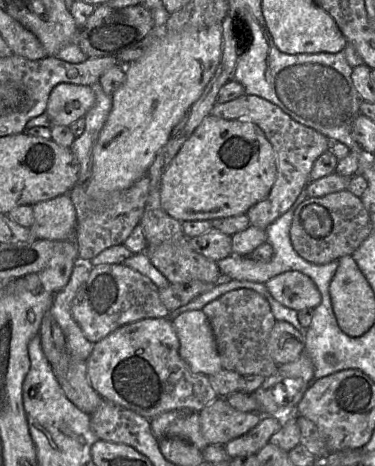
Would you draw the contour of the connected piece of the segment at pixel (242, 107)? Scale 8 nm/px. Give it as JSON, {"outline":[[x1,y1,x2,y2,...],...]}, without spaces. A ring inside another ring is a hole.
{"outline":[[244,94,232,101,215,104,210,115,224,120,246,120,256,124,272,145,275,153,276,179,268,197,245,214,250,225,266,231,268,226,285,214,305,189,316,159,328,151,331,141,318,131,294,121,277,105,255,95]]}

